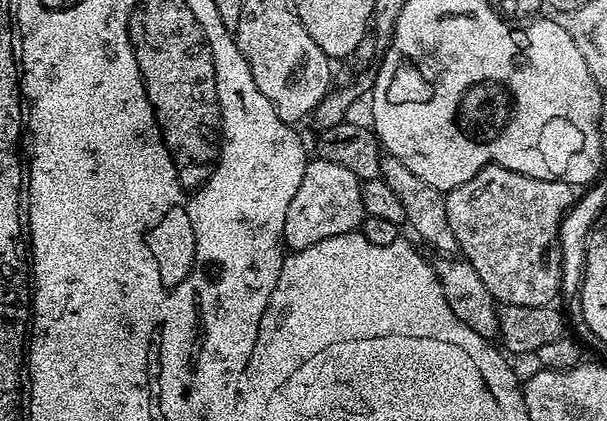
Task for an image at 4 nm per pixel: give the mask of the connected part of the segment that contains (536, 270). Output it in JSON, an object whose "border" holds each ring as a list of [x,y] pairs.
{"border":[[[487,165],[477,171],[472,179],[466,179],[466,183],[462,183],[458,187],[447,190],[444,193],[444,202],[446,203],[446,219],[450,231],[454,231],[454,239],[456,240],[456,248],[459,256],[470,263],[470,267],[474,267],[474,271],[478,271],[478,279],[482,279],[482,283],[486,283],[486,291],[490,291],[493,301],[501,306],[506,305],[525,305],[533,309],[539,305],[550,305],[557,300],[558,294],[562,289],[562,254],[558,244],[560,239],[560,224],[569,216],[570,210],[574,204],[573,186],[567,185],[564,181],[551,181],[550,179],[538,179],[530,175],[522,175],[518,171],[510,171],[501,165]]]}

